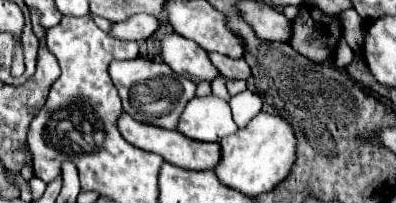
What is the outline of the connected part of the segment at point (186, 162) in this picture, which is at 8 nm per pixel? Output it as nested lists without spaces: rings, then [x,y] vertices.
[[[127,113],[121,115],[119,119],[119,131],[123,135],[125,141],[129,141],[131,145],[149,151],[149,153],[157,153],[161,155],[167,163],[181,167],[181,169],[189,169],[189,171],[207,171],[207,169],[215,169],[215,161],[219,161],[219,143],[201,143],[201,141],[191,141],[189,137],[183,137],[179,131],[167,131],[167,129],[159,129],[155,125],[147,125],[147,123],[139,123],[133,117],[129,117]]]

